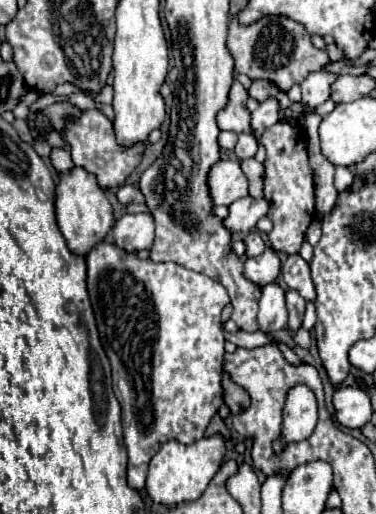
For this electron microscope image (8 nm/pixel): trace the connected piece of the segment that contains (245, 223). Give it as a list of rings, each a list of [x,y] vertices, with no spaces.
[[[245,196],[229,206],[229,214],[223,220],[223,226],[233,234],[249,232],[255,228],[257,220],[267,214],[267,210],[269,210],[269,202],[265,198]]]

